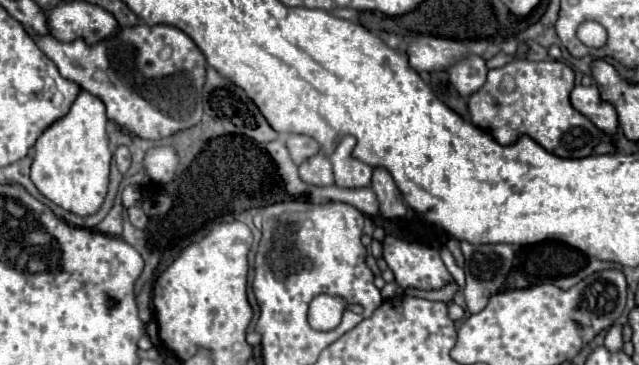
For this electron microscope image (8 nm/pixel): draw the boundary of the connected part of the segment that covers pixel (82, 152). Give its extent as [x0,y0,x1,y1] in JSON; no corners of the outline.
[30,90,110,216]

